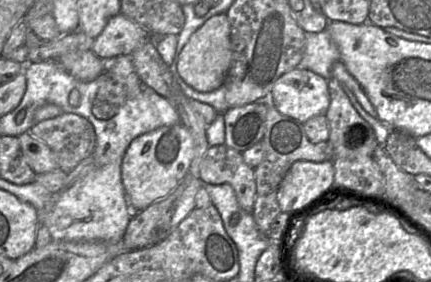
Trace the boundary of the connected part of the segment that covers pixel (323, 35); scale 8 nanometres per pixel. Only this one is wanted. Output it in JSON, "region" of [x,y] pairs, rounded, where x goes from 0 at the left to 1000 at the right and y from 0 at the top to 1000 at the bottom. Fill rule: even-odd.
{"region":[[[759,103],[710,117],[708,177],[691,238],[712,245],[752,280],[770,277],[770,234],[789,216],[789,188]]]}

